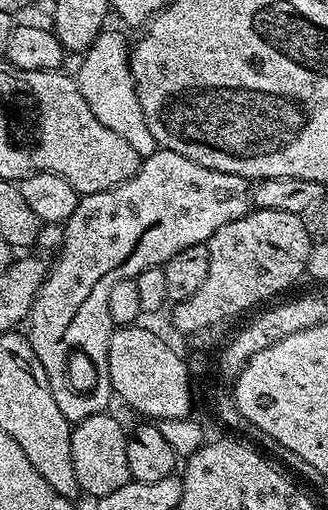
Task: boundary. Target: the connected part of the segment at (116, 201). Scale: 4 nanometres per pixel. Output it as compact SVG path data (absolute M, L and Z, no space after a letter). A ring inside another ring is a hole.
M157 149L149 158L145 159L139 165L138 173L134 177L129 178L124 184L120 184L111 190L104 192L96 192L95 194L84 194L79 197L76 212L72 212L72 216L65 223L66 235L60 247L60 255L58 263L53 263L52 269L47 273L46 282L42 285L42 293L38 295L38 299L34 302L34 307L30 309L30 317L28 319L28 337L32 344L32 352L36 352L36 356L40 360L40 364L44 364L44 372L48 376L48 384L52 388L52 396L56 396L56 408L60 408L60 412L64 412L64 416L71 424L83 422L88 416L93 414L101 414L107 409L106 406L112 399L112 391L110 389L110 373L108 372L108 344L110 343L110 335L115 329L114 321L108 316L108 292L112 292L115 284L120 284L120 280L128 280L129 278L137 278L140 272L144 272L153 266L165 266L166 261L172 256L176 256L176 252L184 252L184 248L192 248L193 246L201 246L209 243L210 237L224 224L228 224L237 218L245 218L252 210L252 194L248 189L247 179L236 176L235 174L225 174L224 172L216 172L212 168L204 168L200 164L196 164L192 160L188 160L188 156L180 156L180 152L172 152L171 150Z

